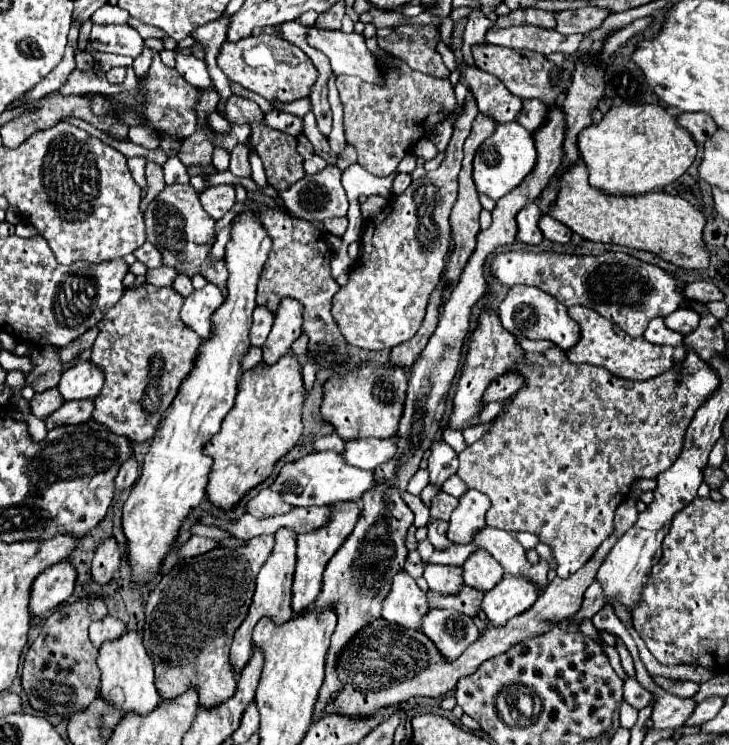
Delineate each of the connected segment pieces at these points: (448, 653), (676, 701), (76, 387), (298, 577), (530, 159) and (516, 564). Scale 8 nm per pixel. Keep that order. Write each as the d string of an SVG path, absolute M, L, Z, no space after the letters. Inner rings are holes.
M431 610L423 618L423 632L449 662L457 660L479 638L479 630L469 616L445 610Z
M625 630L619 638L623 638L627 650L631 652L633 656L633 662L635 662L635 670L637 670L637 680L639 684L653 694L655 698L655 706L653 706L653 716L651 716L651 722L655 728L679 728L685 724L685 720L693 714L693 708L697 708L697 702L693 698L681 698L681 696L675 696L671 692L665 692L663 688L655 686L647 668L643 666L641 658L639 658L639 652L637 652L637 644L635 640L631 638L631 634Z
M83 362L73 368L69 368L61 380L59 380L59 394L61 398L67 400L89 400L99 394L103 386L103 372L91 364Z
M337 502L333 504L333 516L329 524L323 528L317 528L307 534L297 536L297 568L293 574L293 616L303 614L311 608L315 598L321 592L321 576L327 566L327 562L333 558L333 554L341 548L345 538L353 532L357 518L359 518L359 504L357 502Z
M509 122L499 124L495 132L477 148L475 160L473 160L473 180L479 192L487 194L493 200L499 200L501 196L509 194L513 188L521 184L521 180L533 170L537 160L537 150L531 132L527 132L521 124Z
M487 526L475 536L473 544L481 546L491 556L495 556L495 560L501 562L507 574L525 576L533 580L539 586L539 592L547 586L547 572L549 572L547 562L541 560L539 564L531 564L525 556L525 548L509 532Z

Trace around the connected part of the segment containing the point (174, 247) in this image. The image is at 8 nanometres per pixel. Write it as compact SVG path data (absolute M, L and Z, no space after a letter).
M171 184L165 186L165 190L147 206L145 214L145 232L147 242L153 244L161 252L163 266L175 268L177 274L185 272L187 276L201 274L207 282L221 288L221 294L225 296L225 280L227 280L227 268L223 260L213 262L209 258L209 248L215 244L215 220L203 212L203 206L199 204L199 194L191 184Z

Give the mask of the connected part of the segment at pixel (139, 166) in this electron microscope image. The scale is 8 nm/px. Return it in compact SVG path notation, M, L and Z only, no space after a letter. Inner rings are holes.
M132 157L127 160L127 166L137 176L137 184L145 190L147 188L147 180L145 176L145 162L143 161L146 161L143 157Z

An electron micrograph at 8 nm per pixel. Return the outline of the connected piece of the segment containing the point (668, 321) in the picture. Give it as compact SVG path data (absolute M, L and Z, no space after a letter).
M679 308L677 312L673 312L665 318L665 326L679 332L679 334L683 334L683 336L693 332L697 328L697 324L699 324L699 314L695 310Z

